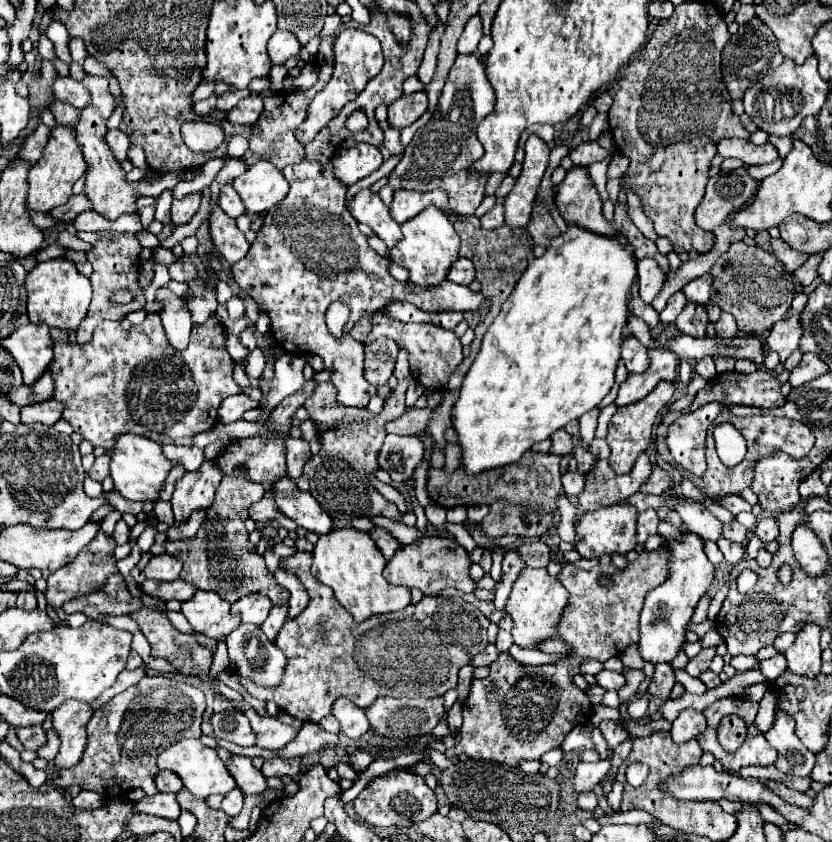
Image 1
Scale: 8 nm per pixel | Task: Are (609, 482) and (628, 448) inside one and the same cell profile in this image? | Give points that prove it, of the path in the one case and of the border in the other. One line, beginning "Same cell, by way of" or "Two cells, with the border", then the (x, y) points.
Two cells, with the border (608, 460), (610, 468), (617, 475), (624, 475), (631, 472), (636, 460), (643, 453), (646, 453)

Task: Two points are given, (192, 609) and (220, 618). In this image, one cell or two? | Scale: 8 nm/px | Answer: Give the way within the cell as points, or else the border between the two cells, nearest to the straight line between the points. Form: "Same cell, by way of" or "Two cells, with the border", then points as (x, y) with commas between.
Same cell, by way of (198, 617)

